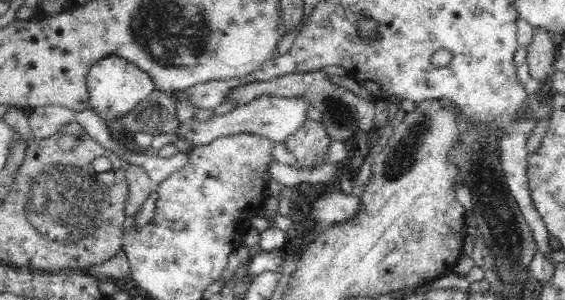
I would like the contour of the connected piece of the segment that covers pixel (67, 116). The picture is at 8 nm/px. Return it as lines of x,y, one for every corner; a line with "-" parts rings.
60,105
41,106
30,110
28,116
31,135
35,139
49,138
65,125
75,122
76,112

